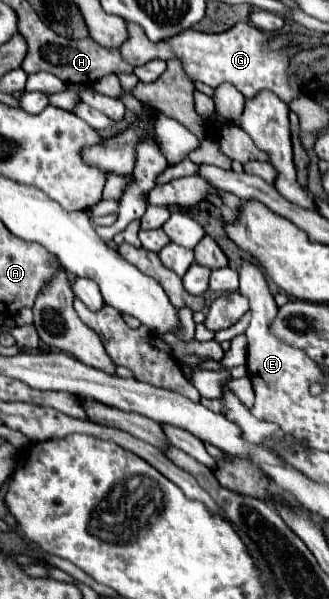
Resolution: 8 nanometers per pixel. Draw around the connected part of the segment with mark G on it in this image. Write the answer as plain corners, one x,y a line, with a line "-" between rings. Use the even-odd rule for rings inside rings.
128,23
128,39
120,47
120,55
132,65
144,65
152,59
180,59
188,77
198,79
210,87
218,87
220,83
228,81
238,87
246,97
254,97
258,91
268,89
274,91
282,101
290,103
294,99
294,89
288,85
288,65
290,57
284,49
280,51
264,51
262,45
268,41
270,35
262,33
260,29
248,23
236,23
224,33
202,33
196,29
186,29
172,39
152,43
144,29

